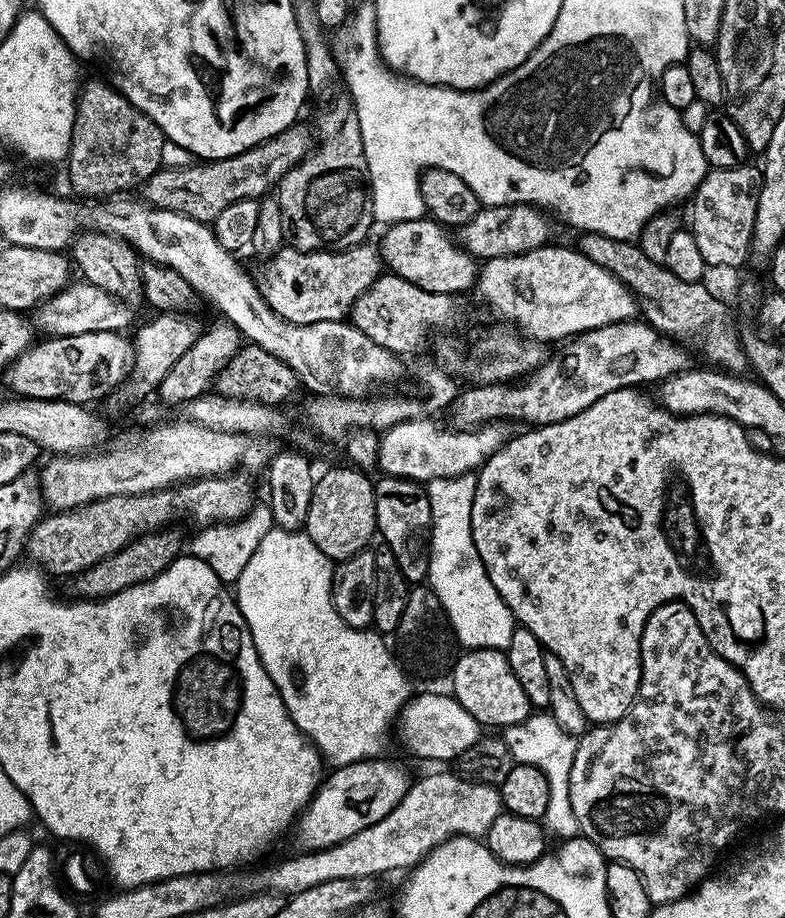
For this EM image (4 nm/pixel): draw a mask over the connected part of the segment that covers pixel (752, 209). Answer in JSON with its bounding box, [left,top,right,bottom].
[690,162,762,269]

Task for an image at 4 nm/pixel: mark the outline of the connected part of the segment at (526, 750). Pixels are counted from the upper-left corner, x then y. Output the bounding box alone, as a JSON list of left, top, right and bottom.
[501,712,581,838]

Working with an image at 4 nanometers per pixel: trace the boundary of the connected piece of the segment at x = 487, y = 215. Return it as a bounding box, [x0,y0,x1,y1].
[458,204,552,262]

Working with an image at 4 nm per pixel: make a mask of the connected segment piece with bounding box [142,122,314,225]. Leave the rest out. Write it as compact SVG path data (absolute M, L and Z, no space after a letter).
M297 122L242 154L221 160L192 162L184 168L165 167L142 185L143 199L151 207L169 208L172 212L181 212L183 216L211 225L231 203L242 199L259 201L261 197L269 195L279 185L280 179L295 164L306 159L313 148L313 129L309 125L307 128L303 122Z

